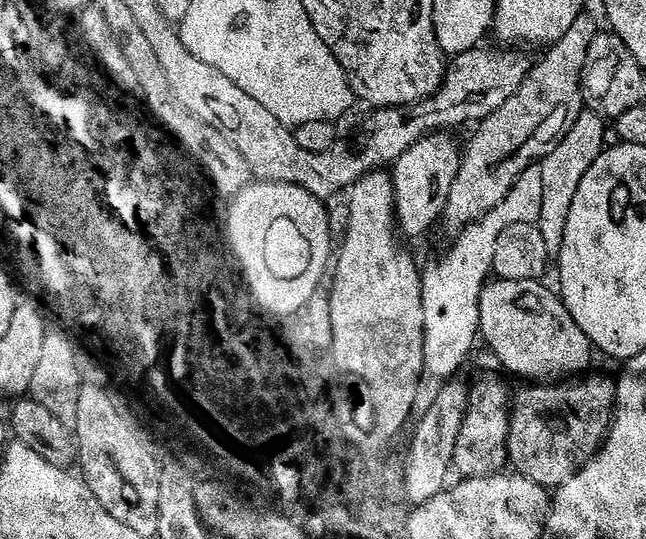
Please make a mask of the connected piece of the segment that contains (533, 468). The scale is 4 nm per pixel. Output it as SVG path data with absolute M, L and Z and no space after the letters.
M592 375L551 386L524 386L528 388L522 389L512 404L512 417L508 420L508 460L519 475L546 490L559 488L596 455L612 425L616 380Z

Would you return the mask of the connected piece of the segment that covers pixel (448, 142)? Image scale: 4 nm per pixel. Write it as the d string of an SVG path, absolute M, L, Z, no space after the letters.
M429 134L424 139L418 141L402 158L398 158L391 169L393 188L396 191L395 219L398 221L399 231L405 232L408 236L420 236L423 232L428 232L432 228L435 220L439 221L444 214L444 207L450 194L450 186L454 184L454 178L460 169L462 159L461 149L456 149L456 144L448 134Z

